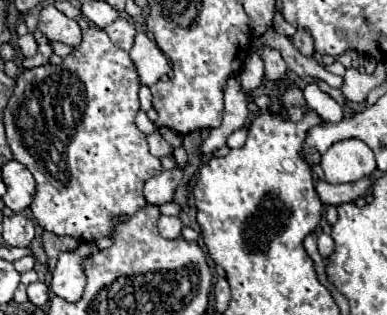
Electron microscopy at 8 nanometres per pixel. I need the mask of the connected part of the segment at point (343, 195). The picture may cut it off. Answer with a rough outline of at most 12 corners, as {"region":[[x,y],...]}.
{"region":[[369,178],[333,186],[317,180],[315,192],[323,204],[339,206],[365,196]]}

